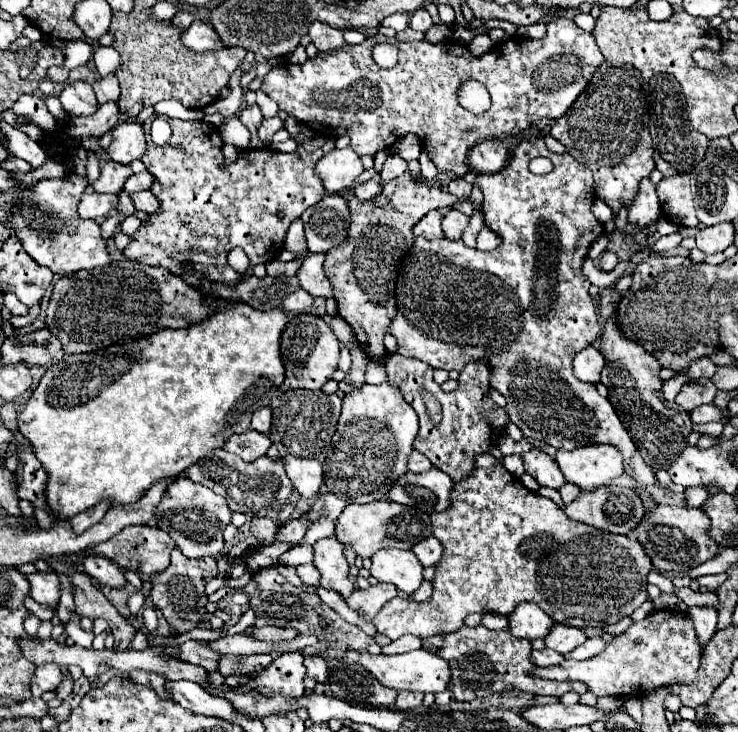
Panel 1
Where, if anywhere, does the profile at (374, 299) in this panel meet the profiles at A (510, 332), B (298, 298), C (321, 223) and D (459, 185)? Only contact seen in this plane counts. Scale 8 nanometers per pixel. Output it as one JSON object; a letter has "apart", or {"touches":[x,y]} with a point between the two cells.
{"A":{"touches":[394,284]},"B":"apart","C":{"touches":[348,228]},"D":{"touches":[456,195]}}

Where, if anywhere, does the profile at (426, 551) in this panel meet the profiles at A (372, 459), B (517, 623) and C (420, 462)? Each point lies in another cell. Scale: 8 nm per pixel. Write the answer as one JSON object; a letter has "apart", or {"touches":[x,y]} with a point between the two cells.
{"A":"apart","B":"apart","C":"apart"}

